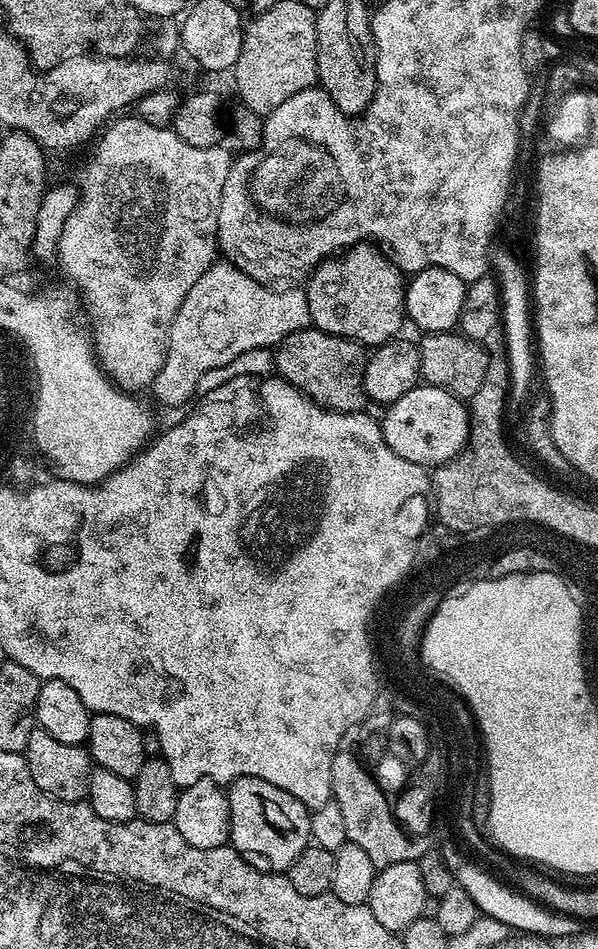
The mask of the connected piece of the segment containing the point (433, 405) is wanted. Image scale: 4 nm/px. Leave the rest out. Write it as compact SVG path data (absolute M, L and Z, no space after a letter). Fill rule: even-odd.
M421 383L411 388L398 402L387 405L384 420L379 421L386 446L406 458L425 466L439 466L454 459L468 442L468 410L465 401L452 396L445 388L435 388L432 384Z

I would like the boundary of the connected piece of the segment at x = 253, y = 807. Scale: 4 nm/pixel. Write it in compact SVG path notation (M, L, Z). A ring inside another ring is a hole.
M243 776L230 785L227 794L232 827L230 844L237 852L257 861L265 860L269 869L287 870L310 846L310 809L286 790L270 786L262 778Z

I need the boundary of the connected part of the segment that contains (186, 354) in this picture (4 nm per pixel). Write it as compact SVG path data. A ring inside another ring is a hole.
M217 262L209 266L206 270L206 274L202 274L202 278L198 278L198 282L194 282L194 286L190 286L190 294L186 294L186 298L182 302L182 306L178 310L178 314L174 318L174 322L170 326L170 334L168 335L168 353L166 354L166 358L164 359L164 365L162 366L162 370L155 378L152 379L152 383L150 385L151 392L153 391L164 404L172 404L176 400L176 396L192 396L195 397L197 395L196 392L196 383L199 382L200 379L203 378L207 372L212 372L215 368L224 368L227 364L232 364L235 362L239 356L244 356L247 352L252 352L255 348L268 348L271 349L273 346L278 346L288 337L290 334L294 334L298 330L302 330L303 328L309 327L310 324L310 306L308 305L308 294L307 291L303 287L296 288L300 286L288 286L285 292L271 292L271 287L265 286L263 283L260 283L257 280L254 280L247 276L246 274L242 274L240 270L238 270L233 264L227 262ZM228 300L244 300L244 302L236 302L236 332L232 330L232 340L230 340L230 336L228 336L228 340L226 340L226 324L214 324L212 326L212 330L206 330L206 336L202 336L202 324L200 324L200 316L202 316L202 310L206 310L206 308L216 308L216 314L212 314L212 316L218 316L220 318L220 314L222 314L222 310L224 310L224 306L230 306L228 304Z

